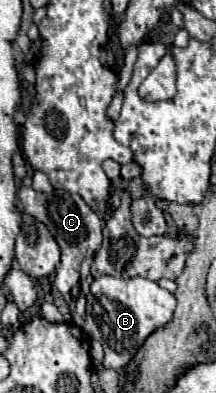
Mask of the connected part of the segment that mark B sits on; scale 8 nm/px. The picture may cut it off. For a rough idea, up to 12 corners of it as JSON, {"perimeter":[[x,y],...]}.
{"perimeter":[[98,277],[84,331],[122,369],[176,297],[158,283]]}

